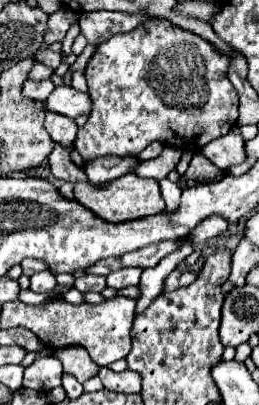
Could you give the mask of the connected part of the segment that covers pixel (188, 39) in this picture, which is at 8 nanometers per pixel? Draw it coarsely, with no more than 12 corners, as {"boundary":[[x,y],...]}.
{"boundary":[[164,18],[98,44],[86,160],[198,152],[238,120],[230,56]]}

